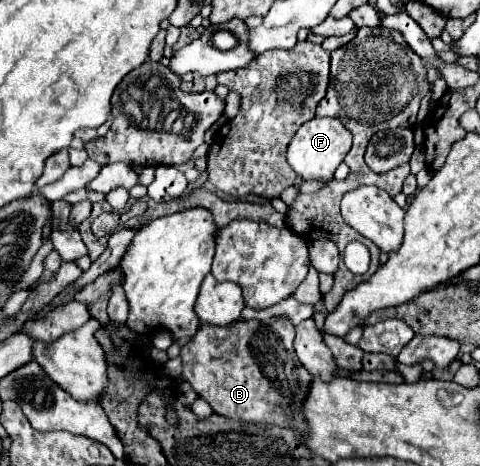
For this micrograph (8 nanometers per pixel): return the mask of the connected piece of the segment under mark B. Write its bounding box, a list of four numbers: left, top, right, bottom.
[181,319,313,435]

